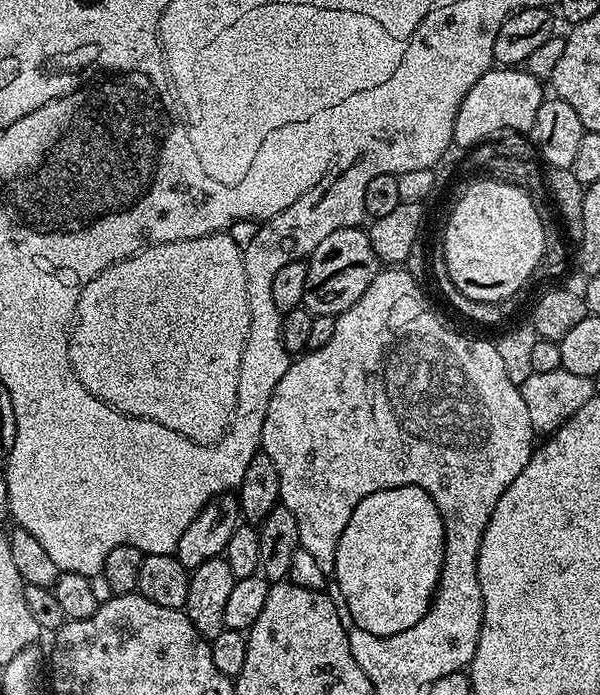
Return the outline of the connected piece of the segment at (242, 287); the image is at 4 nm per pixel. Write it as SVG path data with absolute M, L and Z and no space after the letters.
M227 231L223 232L207 232L205 236L198 238L186 238L185 240L175 240L174 242L162 242L161 244L150 244L140 249L139 252L132 256L126 257L124 260L114 262L106 271L100 272L88 283L82 290L82 294L78 298L75 309L72 314L71 328L68 333L68 343L66 345L66 359L72 363L74 374L78 378L78 382L82 382L82 386L86 386L86 390L90 394L97 396L102 402L106 402L115 412L123 412L125 416L137 416L139 420L151 420L153 425L162 427L169 433L184 436L187 440L193 440L196 444L215 444L216 441L224 437L228 430L228 424L232 420L232 415L236 409L236 399L238 398L238 370L242 362L242 354L246 346L246 338L250 334L250 322L252 321L252 297L248 294L248 283L246 282L246 270L244 269L244 252L236 245L236 240Z

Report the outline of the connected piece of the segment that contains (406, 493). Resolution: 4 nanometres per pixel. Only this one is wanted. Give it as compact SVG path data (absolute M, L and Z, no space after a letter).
M392 487L367 495L354 508L335 550L334 583L342 590L351 620L359 629L376 637L388 637L408 630L421 620L432 604L444 565L444 523L437 504L426 488Z

